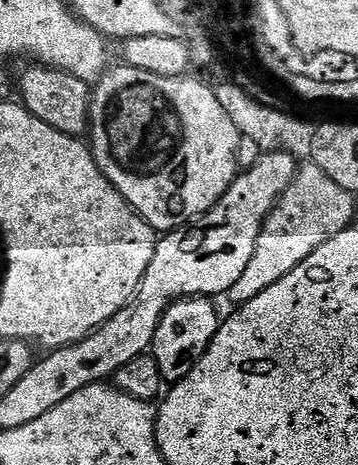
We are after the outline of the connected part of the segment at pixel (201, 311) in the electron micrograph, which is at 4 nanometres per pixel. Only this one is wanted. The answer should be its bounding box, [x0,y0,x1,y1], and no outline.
[151,297,222,384]

